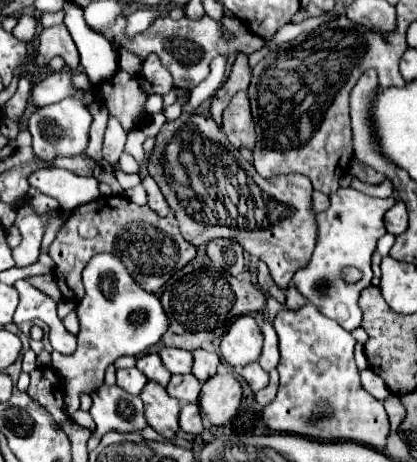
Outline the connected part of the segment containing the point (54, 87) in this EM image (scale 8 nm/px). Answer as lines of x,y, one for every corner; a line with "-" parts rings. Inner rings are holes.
69,69
59,71
59,73
49,73
37,87
31,89
29,102
31,102
33,107
41,109
45,105
57,103
57,101
67,99
67,97
73,97
73,99
83,97
83,91
75,91
73,89
71,77
73,77
73,73

